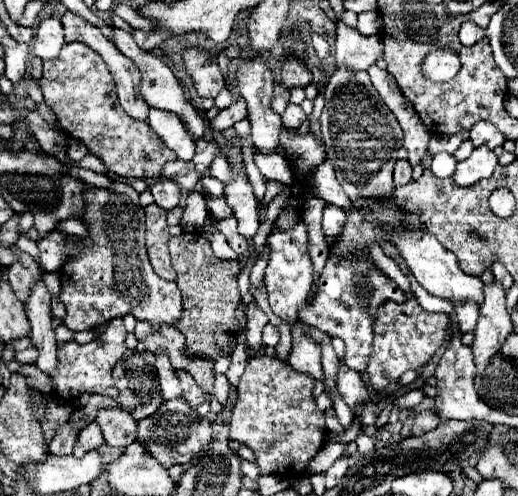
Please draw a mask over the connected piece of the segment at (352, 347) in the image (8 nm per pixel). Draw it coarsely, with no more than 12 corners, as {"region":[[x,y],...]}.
{"region":[[329,252],[299,320],[365,374],[375,314],[407,298],[369,260]]}

